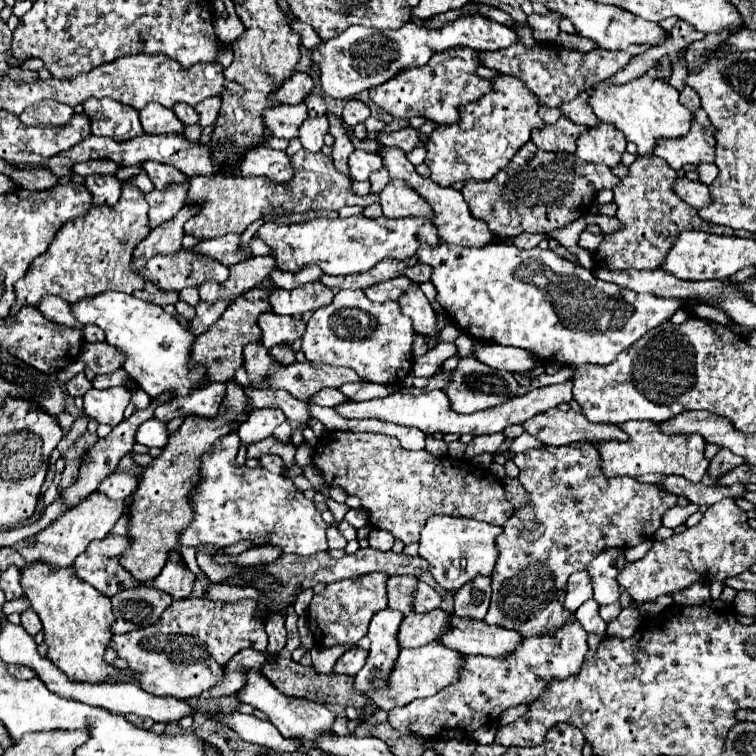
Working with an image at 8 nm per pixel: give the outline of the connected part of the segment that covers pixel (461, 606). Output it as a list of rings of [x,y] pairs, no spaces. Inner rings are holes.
[[[475,577],[455,591],[455,615],[469,619],[483,619],[491,599],[491,577]]]

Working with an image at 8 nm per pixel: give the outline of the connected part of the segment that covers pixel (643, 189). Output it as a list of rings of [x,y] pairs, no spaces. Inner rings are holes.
[[[637,157],[637,161],[629,167],[629,175],[621,179],[621,183],[613,189],[615,203],[619,207],[617,217],[623,223],[623,229],[605,235],[599,249],[595,251],[595,261],[601,267],[611,271],[623,269],[659,269],[665,263],[665,255],[673,247],[673,241],[687,229],[709,231],[719,235],[731,235],[729,227],[711,225],[701,219],[697,209],[687,205],[675,193],[677,171],[667,165],[661,157]]]

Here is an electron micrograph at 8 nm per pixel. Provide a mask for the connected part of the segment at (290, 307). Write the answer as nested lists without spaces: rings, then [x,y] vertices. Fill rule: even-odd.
[[[311,283],[293,291],[275,289],[269,301],[277,315],[303,315],[305,311],[329,305],[333,301],[333,291],[323,283]]]

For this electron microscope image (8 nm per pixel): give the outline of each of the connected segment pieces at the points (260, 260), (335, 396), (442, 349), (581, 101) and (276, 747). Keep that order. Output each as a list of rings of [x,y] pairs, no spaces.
[[[271,255],[267,257],[249,257],[241,263],[235,263],[229,267],[231,275],[225,283],[207,283],[199,287],[201,301],[215,303],[215,301],[233,301],[241,293],[261,285],[271,271],[275,269],[275,259]]]
[[[321,389],[321,393],[315,393],[309,403],[315,403],[315,405],[321,405],[321,407],[333,407],[337,405],[339,401],[345,401],[345,397],[341,395],[339,389]]]
[[[439,343],[435,349],[429,349],[423,357],[413,361],[411,373],[415,377],[431,377],[431,375],[435,375],[435,369],[455,353],[457,353],[457,347],[453,343]]]
[[[579,93],[579,97],[575,97],[573,101],[563,103],[561,111],[577,125],[585,125],[585,127],[597,127],[599,125],[599,119],[595,117],[595,113],[589,105],[589,93]]]
[[[215,713],[213,719],[227,723],[227,727],[231,727],[241,739],[245,739],[249,743],[257,743],[261,747],[267,747],[271,751],[293,753],[293,751],[299,749],[299,745],[295,745],[295,741],[287,741],[275,729],[275,725],[271,725],[271,721],[263,721],[255,715],[243,715],[243,713],[221,715],[221,713]]]

